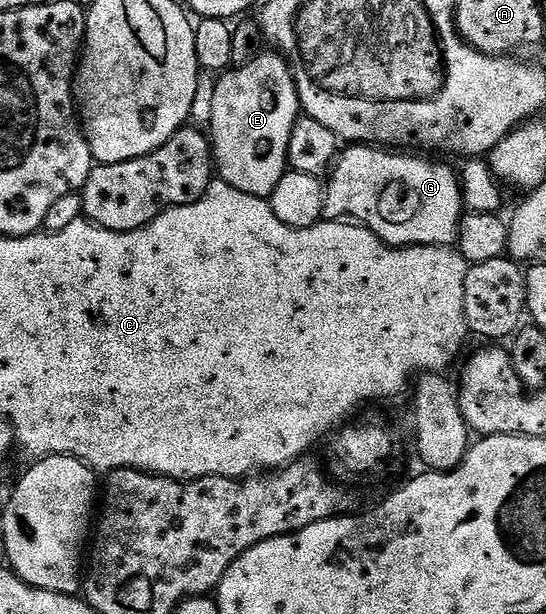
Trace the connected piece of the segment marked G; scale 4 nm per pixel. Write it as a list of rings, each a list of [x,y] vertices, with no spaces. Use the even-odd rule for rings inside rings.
[[[351,144],[340,153],[325,182],[324,219],[354,220],[365,226],[386,242],[388,246],[446,246],[456,245],[459,237],[459,222],[463,219],[465,207],[463,193],[459,187],[456,167],[443,162],[430,162],[430,157],[414,158],[411,152],[392,152],[375,144]]]

